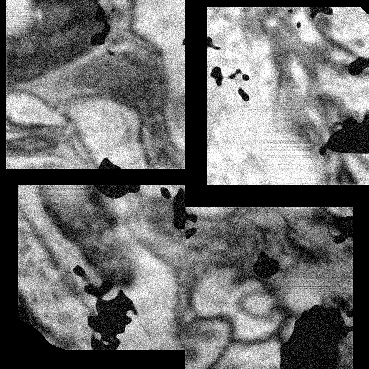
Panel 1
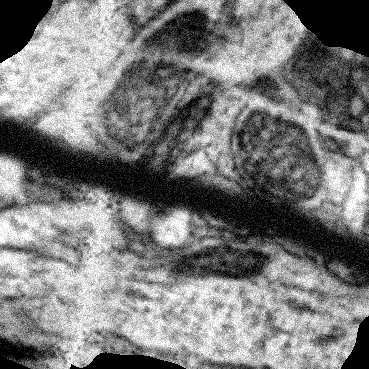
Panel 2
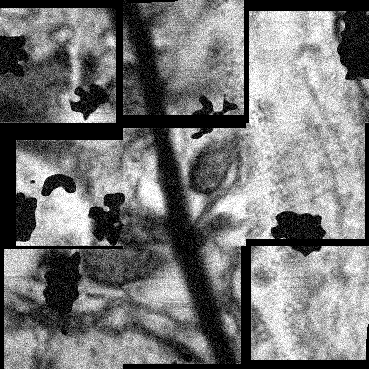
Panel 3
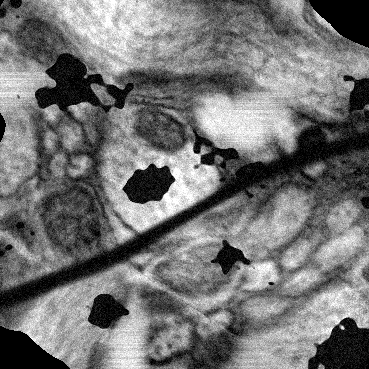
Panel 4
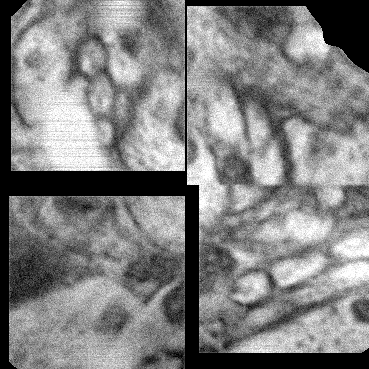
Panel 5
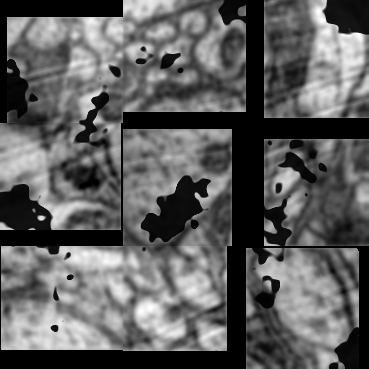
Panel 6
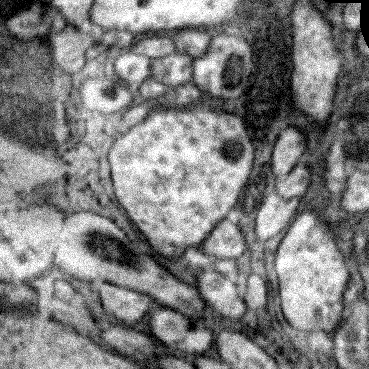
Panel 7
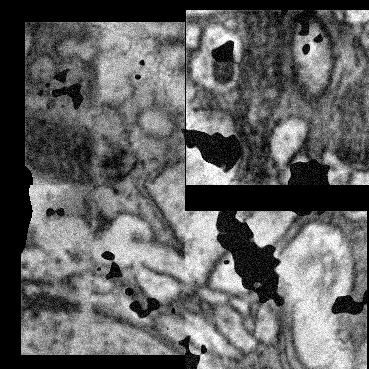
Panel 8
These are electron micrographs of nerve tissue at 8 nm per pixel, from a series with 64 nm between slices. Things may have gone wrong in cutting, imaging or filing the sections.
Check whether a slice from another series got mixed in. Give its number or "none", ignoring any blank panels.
1

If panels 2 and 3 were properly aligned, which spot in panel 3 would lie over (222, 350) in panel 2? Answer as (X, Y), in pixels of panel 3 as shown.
(344, 85)

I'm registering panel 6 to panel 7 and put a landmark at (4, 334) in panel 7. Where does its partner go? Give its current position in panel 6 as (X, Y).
(15, 317)

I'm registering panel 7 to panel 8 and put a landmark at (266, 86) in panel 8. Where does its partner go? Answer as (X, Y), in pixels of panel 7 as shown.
(273, 94)

